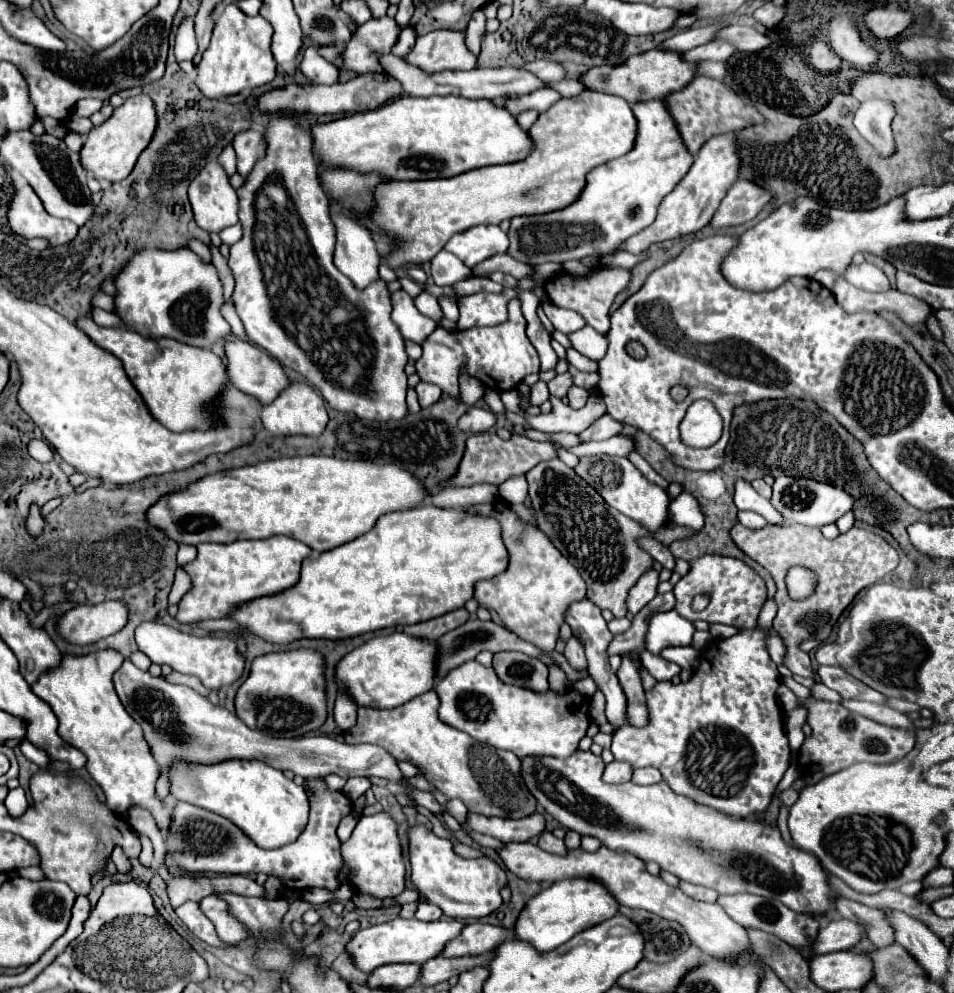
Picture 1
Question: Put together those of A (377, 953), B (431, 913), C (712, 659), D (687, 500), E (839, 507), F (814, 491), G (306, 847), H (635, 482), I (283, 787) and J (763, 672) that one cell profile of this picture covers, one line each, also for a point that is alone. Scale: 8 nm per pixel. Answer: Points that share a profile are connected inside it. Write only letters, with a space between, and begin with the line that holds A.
A
B
C J
D
E F
G
H
I

